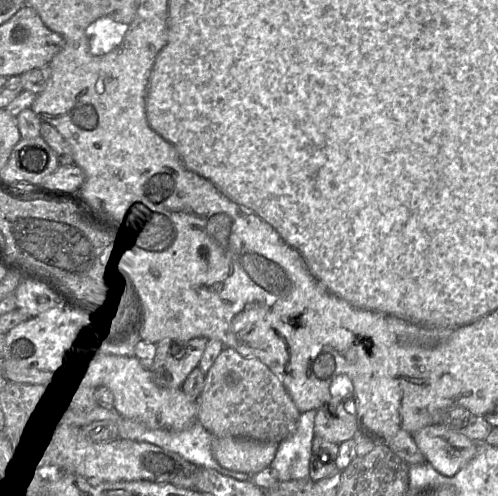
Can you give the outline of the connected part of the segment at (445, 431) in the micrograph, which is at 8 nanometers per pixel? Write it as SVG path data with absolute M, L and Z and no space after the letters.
M438 424L421 429L412 437L426 461L445 476L453 476L463 468L475 456L477 443L482 443Z

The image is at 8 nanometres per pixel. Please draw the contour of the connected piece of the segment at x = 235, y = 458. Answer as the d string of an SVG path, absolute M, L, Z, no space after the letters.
M214 437L212 454L223 468L253 475L271 465L278 446L248 438Z

